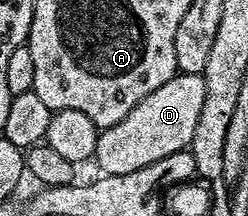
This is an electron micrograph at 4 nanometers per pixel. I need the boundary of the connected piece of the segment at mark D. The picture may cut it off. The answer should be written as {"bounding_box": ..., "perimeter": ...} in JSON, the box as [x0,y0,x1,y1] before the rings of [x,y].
{"bounding_box":[93,72,207,176],"perimeter":[[[182,72],[172,76],[159,86],[159,90],[151,90],[151,94],[147,94],[123,122],[100,129],[93,151],[95,164],[107,176],[131,174],[131,170],[143,170],[143,166],[151,166],[151,162],[159,162],[159,158],[186,151],[198,125],[199,114],[203,113],[206,96],[207,86],[202,75]]]}

